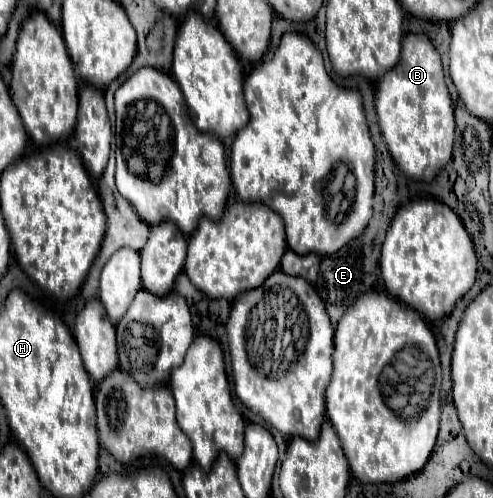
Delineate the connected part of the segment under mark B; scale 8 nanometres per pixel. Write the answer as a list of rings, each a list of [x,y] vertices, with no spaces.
[[[414,33],[406,35],[406,37],[402,39],[402,55],[404,55],[404,57],[400,57],[400,63],[398,63],[392,71],[386,71],[386,73],[382,75],[382,79],[380,79],[380,83],[378,83],[378,89],[376,89],[376,115],[378,115],[378,123],[380,123],[382,137],[384,137],[386,145],[388,145],[388,151],[390,151],[392,159],[394,159],[394,163],[398,165],[398,169],[400,169],[406,177],[410,177],[410,179],[414,179],[414,181],[428,181],[428,183],[430,183],[430,181],[436,179],[436,175],[442,171],[442,167],[452,159],[452,145],[454,145],[454,105],[452,105],[452,99],[450,99],[448,89],[446,89],[446,83],[444,83],[444,73],[442,73],[440,55],[438,55],[438,51],[434,49],[434,45],[430,43],[430,39],[428,39],[426,35],[414,35]]]

